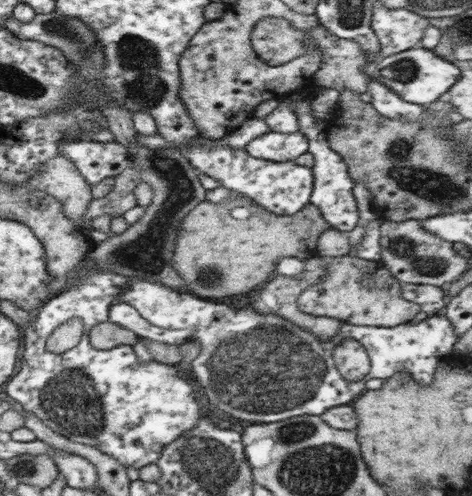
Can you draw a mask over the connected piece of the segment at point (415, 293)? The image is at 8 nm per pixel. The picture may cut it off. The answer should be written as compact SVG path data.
M403 283L401 294L404 300L418 304L428 316L443 314L447 306L444 290L434 285Z

